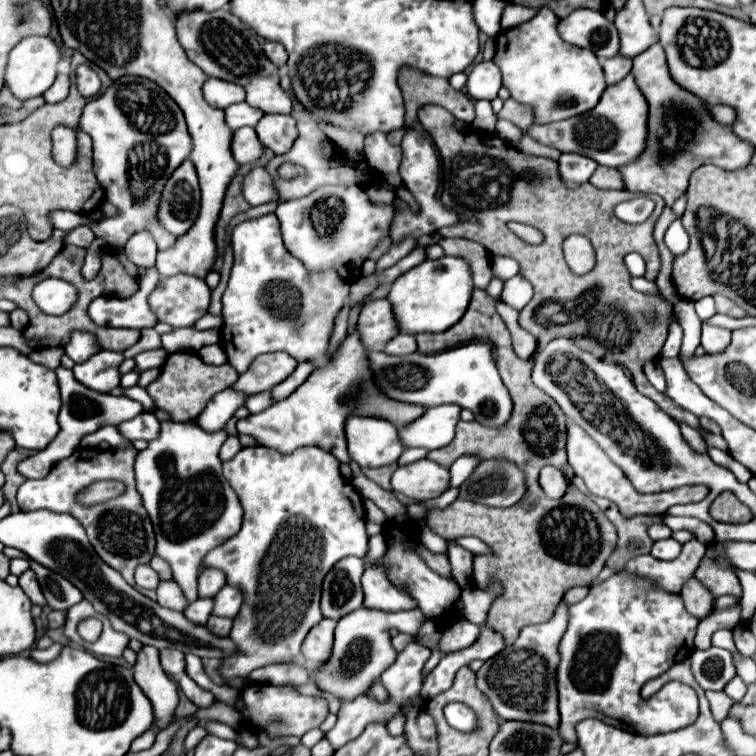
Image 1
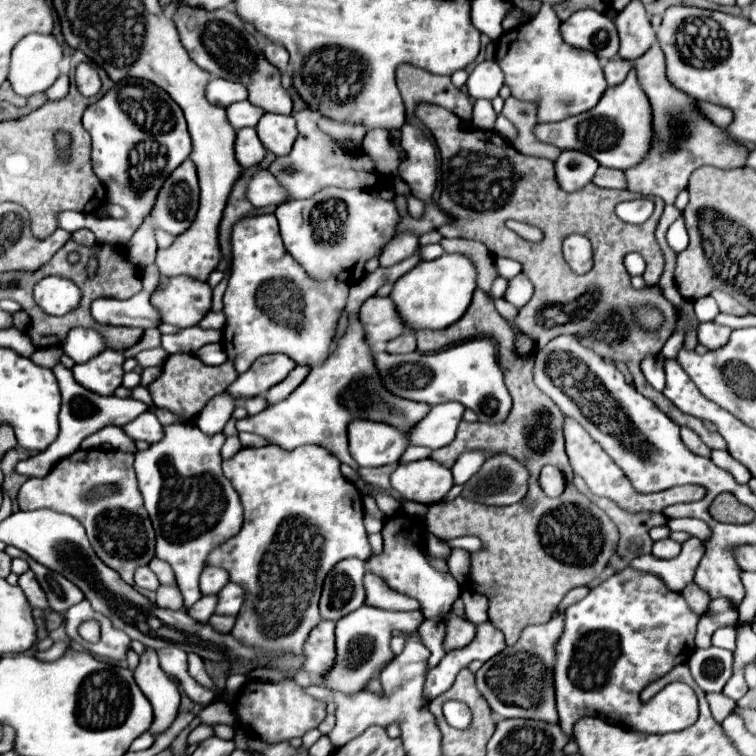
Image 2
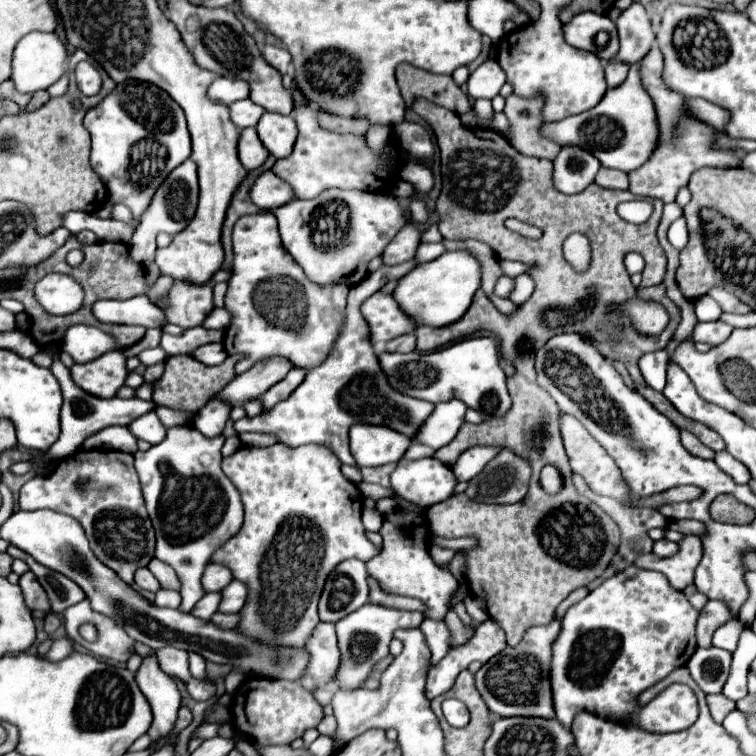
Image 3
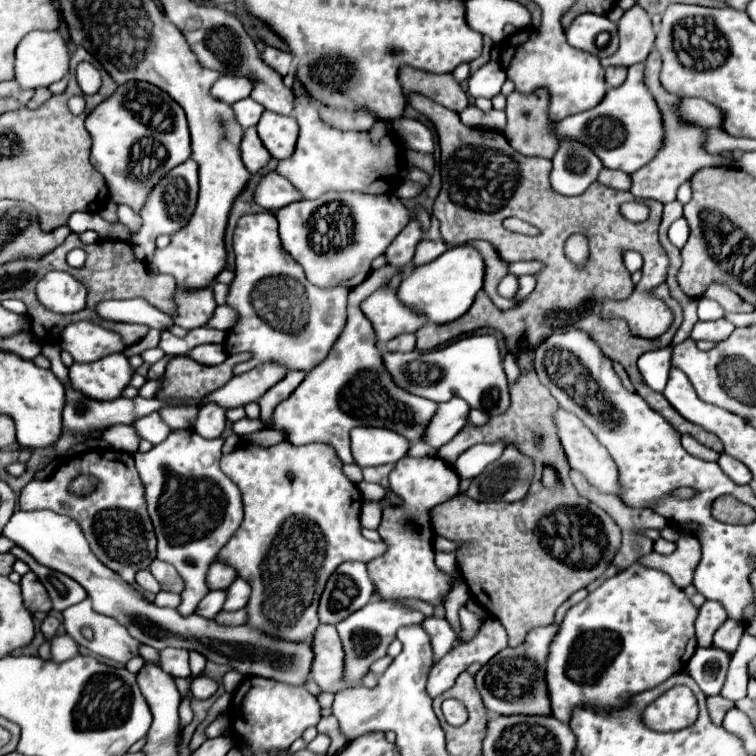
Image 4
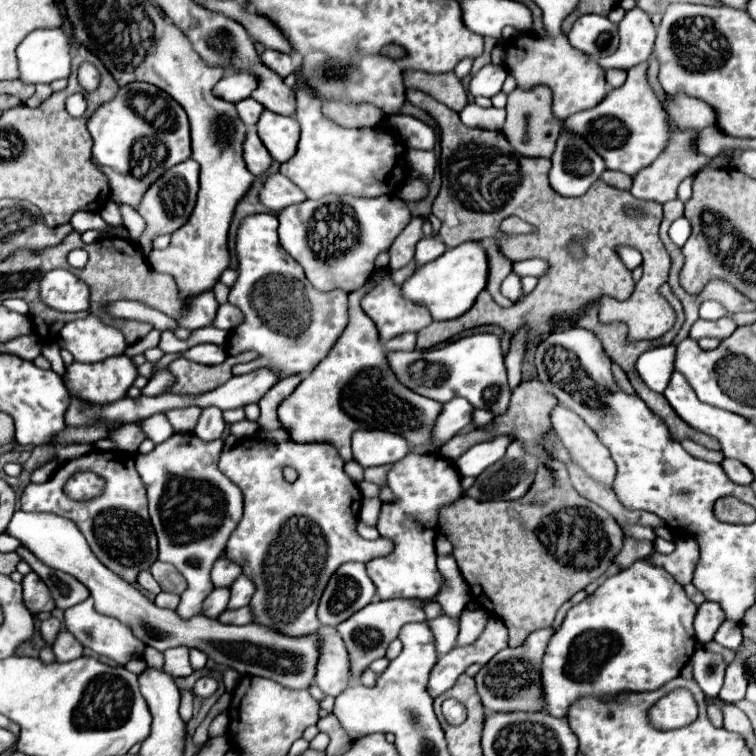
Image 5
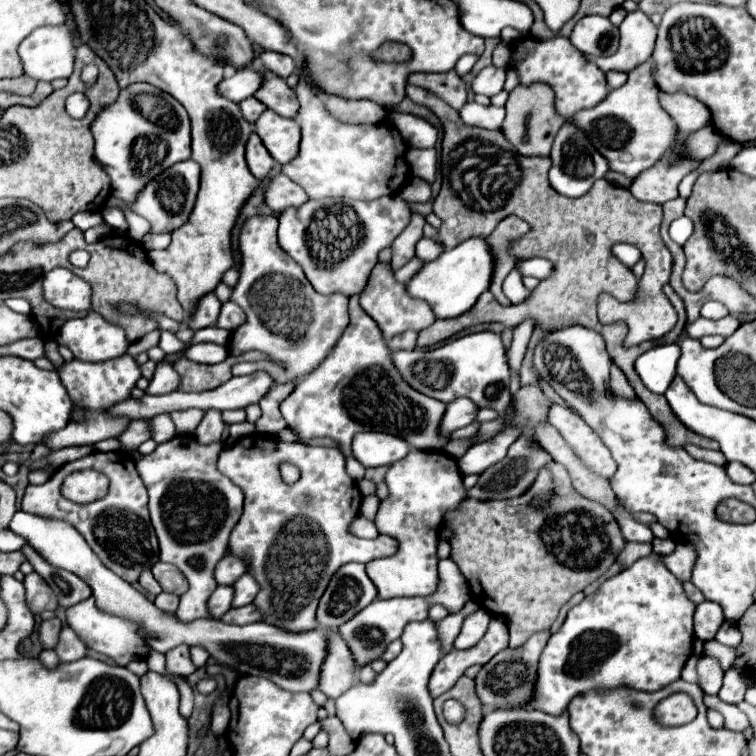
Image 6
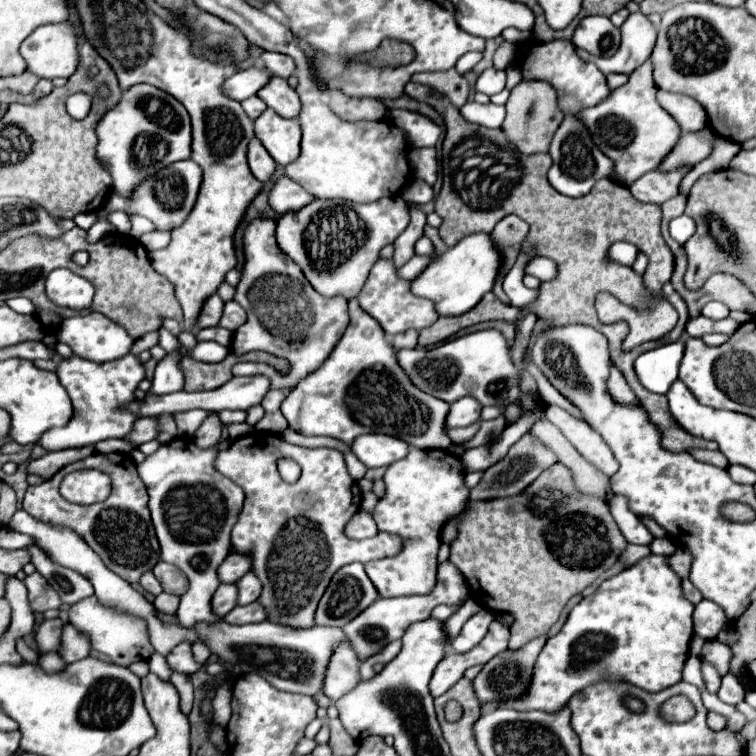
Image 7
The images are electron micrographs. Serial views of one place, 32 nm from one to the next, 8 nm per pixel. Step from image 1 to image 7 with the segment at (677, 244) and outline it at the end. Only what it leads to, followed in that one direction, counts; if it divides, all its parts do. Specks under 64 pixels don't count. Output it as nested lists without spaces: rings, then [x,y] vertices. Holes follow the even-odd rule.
[[[682,214],[682,216],[676,216],[672,222],[670,222],[670,236],[674,240],[678,240],[680,244],[684,244],[692,234],[696,232],[696,224],[690,216]]]

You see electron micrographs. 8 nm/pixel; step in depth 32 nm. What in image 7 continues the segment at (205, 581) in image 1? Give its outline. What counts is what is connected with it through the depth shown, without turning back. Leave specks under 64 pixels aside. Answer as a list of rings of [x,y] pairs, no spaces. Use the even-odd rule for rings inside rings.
[[[232,552],[224,564],[218,568],[220,582],[238,582],[252,568],[252,558],[246,554]]]

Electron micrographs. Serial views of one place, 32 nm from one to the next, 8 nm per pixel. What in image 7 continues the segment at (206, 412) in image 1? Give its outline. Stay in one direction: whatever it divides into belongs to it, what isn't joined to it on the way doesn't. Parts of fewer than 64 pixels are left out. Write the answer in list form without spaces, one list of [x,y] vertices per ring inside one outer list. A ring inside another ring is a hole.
[[[210,414],[202,422],[202,426],[196,430],[196,434],[194,434],[192,440],[194,440],[194,444],[198,448],[212,448],[212,446],[216,446],[220,442],[220,432],[222,432],[220,418],[216,414]]]

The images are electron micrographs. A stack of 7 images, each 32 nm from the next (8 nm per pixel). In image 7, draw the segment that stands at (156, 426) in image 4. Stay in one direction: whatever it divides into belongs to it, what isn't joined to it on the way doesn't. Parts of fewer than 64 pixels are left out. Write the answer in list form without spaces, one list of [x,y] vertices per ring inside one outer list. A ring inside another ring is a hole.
[[[164,414],[164,416],[160,418],[160,436],[158,436],[158,442],[168,444],[168,442],[172,442],[176,436],[178,436],[178,434],[176,434],[176,422],[174,422],[174,418],[170,418],[168,414]]]

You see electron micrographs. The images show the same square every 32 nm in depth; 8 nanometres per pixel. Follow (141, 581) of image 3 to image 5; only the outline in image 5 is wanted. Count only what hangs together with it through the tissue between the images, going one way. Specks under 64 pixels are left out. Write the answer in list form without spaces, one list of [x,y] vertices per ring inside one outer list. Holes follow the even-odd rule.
[[[150,570],[140,572],[140,576],[138,576],[138,584],[140,584],[144,590],[152,592],[152,594],[160,594],[160,584],[158,584],[158,582],[152,578]]]

